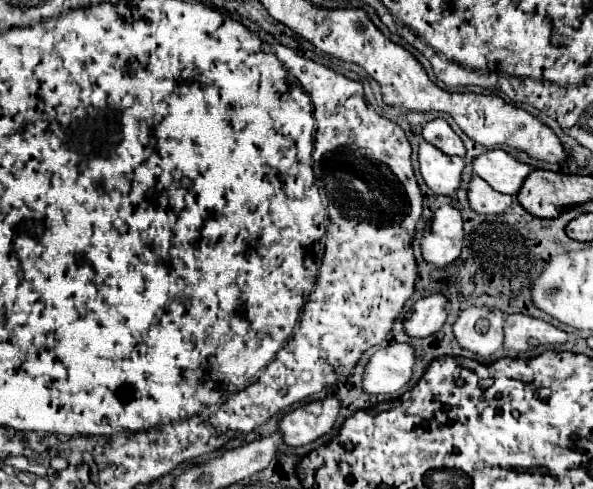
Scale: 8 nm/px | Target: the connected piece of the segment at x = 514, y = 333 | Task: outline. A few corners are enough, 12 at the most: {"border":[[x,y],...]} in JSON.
{"border":[[506,314],[504,348],[564,344],[564,330],[524,314]]}

